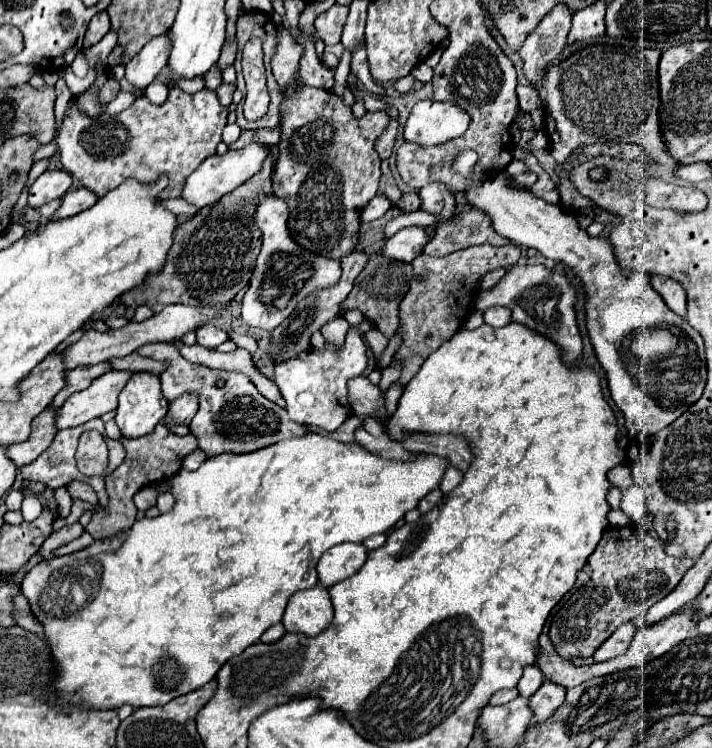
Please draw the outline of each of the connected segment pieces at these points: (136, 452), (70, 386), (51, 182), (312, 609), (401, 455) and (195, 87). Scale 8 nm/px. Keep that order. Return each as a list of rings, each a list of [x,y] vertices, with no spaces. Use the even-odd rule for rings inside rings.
[[[158,424],[158,428],[154,428],[154,432],[150,432],[150,436],[140,436],[134,440],[122,438],[122,444],[126,448],[126,460],[114,472],[104,476],[106,492],[110,496],[110,504],[106,508],[98,510],[86,528],[86,532],[90,532],[96,540],[112,538],[120,532],[130,530],[136,522],[136,512],[138,512],[134,506],[134,500],[132,500],[134,494],[144,486],[150,486],[154,482],[162,482],[162,480],[168,480],[170,476],[174,476],[180,470],[180,460],[188,452],[198,448],[192,434],[176,436],[164,424]]]
[[[100,362],[100,364],[94,364],[94,366],[80,366],[80,368],[68,370],[66,386],[54,396],[50,408],[60,408],[66,402],[68,396],[72,396],[74,392],[80,392],[82,388],[88,388],[92,384],[92,380],[96,380],[98,376],[102,376],[110,370],[112,370],[110,362]]]
[[[46,170],[36,178],[28,192],[28,206],[32,210],[40,210],[40,206],[48,204],[50,200],[62,198],[68,188],[72,186],[72,176],[62,170]]]
[[[324,586],[296,592],[284,612],[286,632],[300,632],[304,636],[318,636],[332,624],[332,602]]]
[[[356,428],[356,440],[360,440],[360,444],[372,452],[378,452],[384,458],[394,458],[394,460],[410,460],[410,452],[402,450],[398,442],[390,440],[386,434],[374,438],[370,436],[364,428]]]
[[[198,76],[198,78],[184,78],[184,80],[178,80],[178,82],[176,82],[176,86],[178,86],[180,90],[184,90],[184,92],[190,92],[190,94],[194,94],[194,92],[198,92],[198,90],[206,88],[206,84],[204,84],[204,76]]]

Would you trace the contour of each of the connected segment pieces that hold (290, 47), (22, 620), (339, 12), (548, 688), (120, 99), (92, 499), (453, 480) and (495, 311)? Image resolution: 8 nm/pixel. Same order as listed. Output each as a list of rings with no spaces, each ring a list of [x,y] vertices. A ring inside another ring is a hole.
[[[280,26],[278,28],[278,50],[276,50],[276,56],[272,58],[272,72],[282,92],[294,80],[300,56],[302,56],[302,48],[296,44],[290,32]]]
[[[18,594],[18,596],[14,598],[14,616],[16,616],[16,620],[18,620],[18,626],[22,626],[22,628],[26,628],[26,630],[30,630],[30,632],[34,632],[34,634],[38,634],[38,636],[42,634],[44,626],[42,626],[40,620],[32,614],[32,608],[30,608],[28,598],[22,596],[22,594]]]
[[[334,4],[328,12],[320,14],[314,20],[314,32],[316,32],[316,36],[322,38],[322,42],[326,46],[338,44],[340,36],[342,36],[342,26],[346,22],[346,16],[348,16],[348,6]]]
[[[544,680],[542,686],[530,696],[530,706],[534,708],[534,720],[532,724],[538,724],[546,720],[566,698],[566,690],[550,680]]]
[[[120,92],[120,94],[106,106],[106,112],[108,112],[108,114],[118,114],[118,112],[126,110],[128,106],[132,106],[134,100],[136,100],[134,94],[130,94],[130,92]]]
[[[72,482],[72,484],[68,484],[66,488],[68,488],[68,492],[70,492],[72,498],[80,498],[80,500],[86,500],[86,502],[90,502],[90,504],[96,504],[96,502],[98,502],[96,492],[92,490],[92,486],[88,486],[88,484],[84,484],[84,482]]]
[[[448,466],[448,468],[446,468],[446,474],[444,474],[442,482],[440,482],[440,490],[442,490],[444,494],[448,494],[448,492],[452,492],[452,488],[456,488],[460,482],[462,482],[462,472],[456,470],[454,466]]]
[[[500,306],[488,308],[488,310],[484,310],[484,322],[494,326],[494,328],[506,326],[510,322],[510,310],[508,308],[500,308]]]

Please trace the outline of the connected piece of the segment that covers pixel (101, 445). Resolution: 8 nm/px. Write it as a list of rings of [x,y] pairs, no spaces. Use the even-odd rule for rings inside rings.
[[[84,432],[80,436],[76,462],[82,474],[106,474],[106,458],[108,448],[104,436],[100,432]]]

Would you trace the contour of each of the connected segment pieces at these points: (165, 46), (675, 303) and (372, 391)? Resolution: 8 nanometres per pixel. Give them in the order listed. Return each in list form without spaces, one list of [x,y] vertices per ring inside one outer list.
[[[164,32],[150,40],[128,64],[126,64],[126,80],[138,88],[146,88],[154,76],[166,66],[170,56],[170,32]]]
[[[650,276],[650,282],[672,312],[676,312],[678,316],[686,314],[686,292],[676,280],[670,280],[666,276]]]
[[[358,376],[356,380],[352,380],[348,384],[348,392],[350,392],[350,406],[354,408],[354,414],[364,414],[364,416],[376,418],[384,426],[384,432],[388,432],[386,424],[388,424],[390,416],[386,412],[386,402],[384,402],[384,394],[382,394],[380,386],[372,384],[364,376]]]

